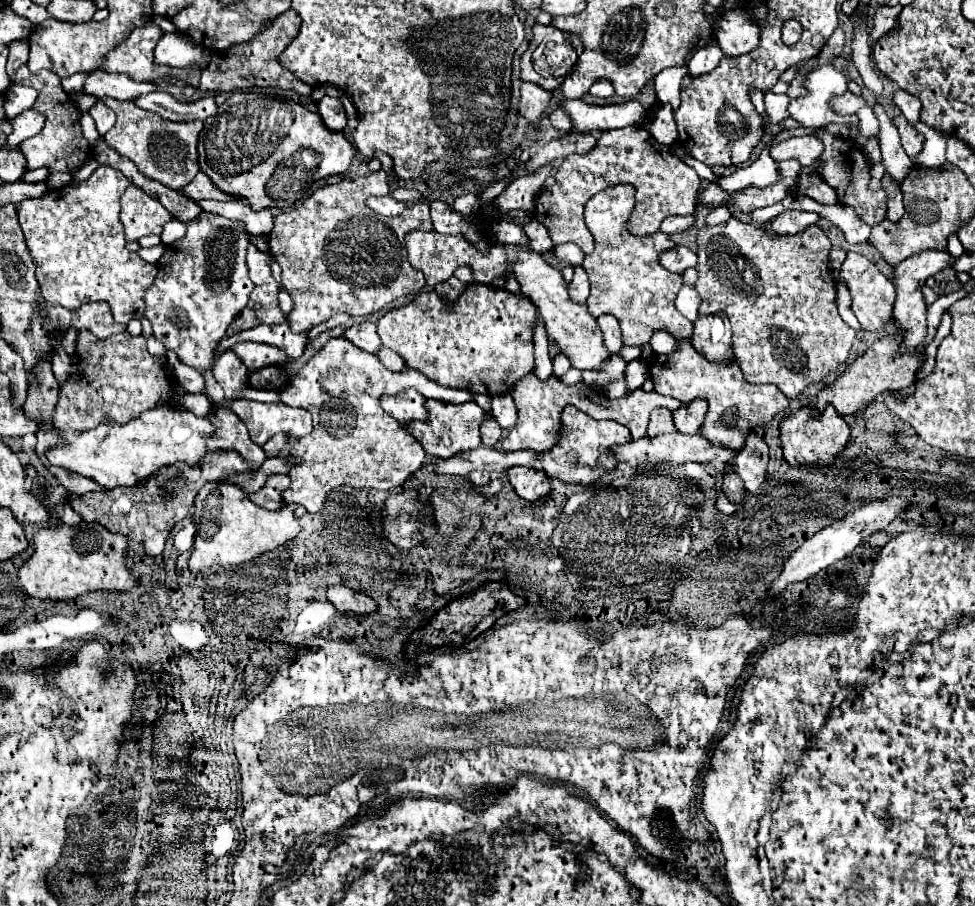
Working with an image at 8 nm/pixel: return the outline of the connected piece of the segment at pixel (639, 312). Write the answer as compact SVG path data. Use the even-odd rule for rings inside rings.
M631 185L607 187L601 193L597 193L595 197L591 197L589 203L585 205L585 223L587 223L589 231L591 231L591 235L595 237L595 249L583 261L583 269L587 271L589 281L591 281L591 295L587 299L589 313L593 317L611 313L621 325L625 345L645 345L645 343L651 341L651 335L655 331L669 331L675 339L691 337L691 333L693 333L691 321L687 317L683 317L675 309L675 297L677 297L679 289L683 287L681 275L669 273L659 263L659 253L673 249L675 243L669 239L669 235L665 235L661 231L657 231L657 233L653 233L649 237L631 235L627 231L627 221L629 221L629 215L633 211L633 205L635 205L635 189Z

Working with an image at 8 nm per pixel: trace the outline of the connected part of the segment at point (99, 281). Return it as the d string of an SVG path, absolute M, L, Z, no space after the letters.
M101 165L87 181L81 181L73 187L65 185L61 189L49 191L43 199L29 199L19 205L19 223L33 263L37 265L37 281L41 285L41 293L47 301L65 309L77 309L83 303L105 301L111 307L113 319L125 325L131 319L141 319L145 315L143 297L145 291L153 285L157 269L155 265L143 261L137 253L125 249L125 233L123 223L119 219L119 199L127 187L129 181L123 177L121 171Z

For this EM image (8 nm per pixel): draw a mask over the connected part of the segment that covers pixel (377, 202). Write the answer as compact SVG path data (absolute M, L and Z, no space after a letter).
M389 196L370 197L367 200L367 205L369 205L375 213L379 213L379 215L387 217L400 215L407 208L407 204L405 202L397 201Z

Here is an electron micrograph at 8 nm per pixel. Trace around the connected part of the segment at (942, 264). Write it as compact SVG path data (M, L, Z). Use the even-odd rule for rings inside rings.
M927 251L921 255L913 255L909 259L905 259L903 263L899 263L897 267L893 267L893 285L895 285L895 307L893 307L893 319L897 329L903 331L903 343L899 347L899 353L907 353L911 349L919 349L927 337L927 303L921 295L921 287L925 285L927 277L931 277L933 273L939 273L941 269L951 265L951 255L947 251Z

